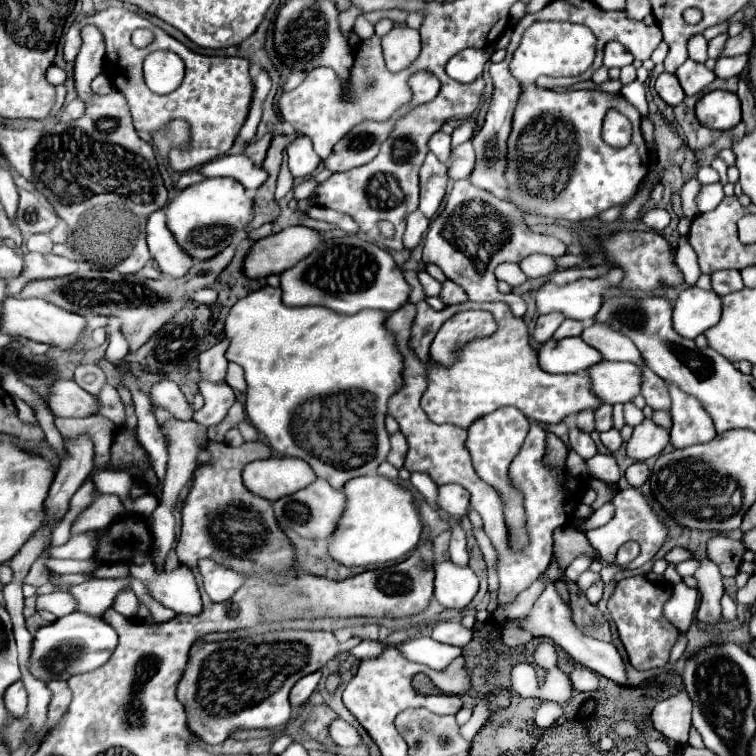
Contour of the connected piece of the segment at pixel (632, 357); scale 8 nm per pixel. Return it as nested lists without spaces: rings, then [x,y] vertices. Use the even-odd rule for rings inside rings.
[[[591,324],[583,330],[581,338],[597,348],[605,360],[619,360],[619,362],[633,362],[633,364],[639,364],[639,366],[645,366],[643,364],[643,356],[639,356],[639,350],[635,348],[635,344],[615,332],[611,326],[607,324]]]

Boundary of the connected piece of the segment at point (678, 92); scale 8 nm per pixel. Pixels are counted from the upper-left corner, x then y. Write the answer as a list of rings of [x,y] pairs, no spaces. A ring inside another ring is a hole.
[[[663,72],[657,82],[655,82],[655,90],[657,94],[669,104],[669,106],[677,106],[679,102],[683,102],[685,98],[685,92],[677,80],[675,74],[669,74],[669,72]]]

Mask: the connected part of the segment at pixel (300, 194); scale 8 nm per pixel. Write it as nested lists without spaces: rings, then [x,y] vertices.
[[[313,178],[303,180],[303,182],[301,182],[301,184],[295,188],[295,198],[297,198],[297,200],[309,198],[309,196],[311,196],[311,192],[315,190],[315,186],[319,186],[319,182],[317,182],[317,180],[313,180]]]

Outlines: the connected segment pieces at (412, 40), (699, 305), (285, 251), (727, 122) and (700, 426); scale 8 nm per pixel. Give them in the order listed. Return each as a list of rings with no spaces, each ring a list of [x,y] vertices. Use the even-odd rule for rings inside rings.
[[[395,26],[387,36],[383,36],[383,56],[391,72],[401,72],[409,68],[419,52],[419,30],[413,30],[409,26]]]
[[[697,286],[685,288],[673,306],[673,328],[683,338],[695,338],[721,318],[721,298]]]
[[[291,226],[257,240],[243,260],[243,274],[251,280],[281,274],[321,244],[319,232],[305,226]]]
[[[725,90],[707,92],[699,104],[695,104],[695,116],[699,124],[705,128],[709,126],[729,126],[729,128],[715,128],[715,130],[731,130],[741,122],[741,104],[737,94]]]
[[[669,384],[669,394],[673,400],[673,406],[671,406],[671,416],[673,416],[671,444],[673,448],[705,444],[717,436],[709,414],[701,408],[701,404],[695,398],[683,394],[673,384]]]

